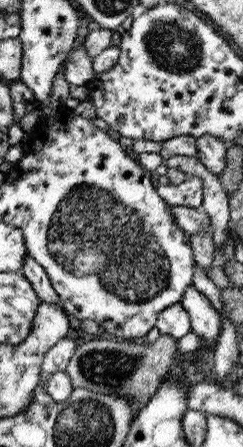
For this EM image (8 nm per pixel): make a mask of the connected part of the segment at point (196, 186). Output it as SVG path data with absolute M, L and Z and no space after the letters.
M198 176L187 177L180 185L168 185L156 180L156 194L168 205L183 205L200 208L202 201L202 182Z

